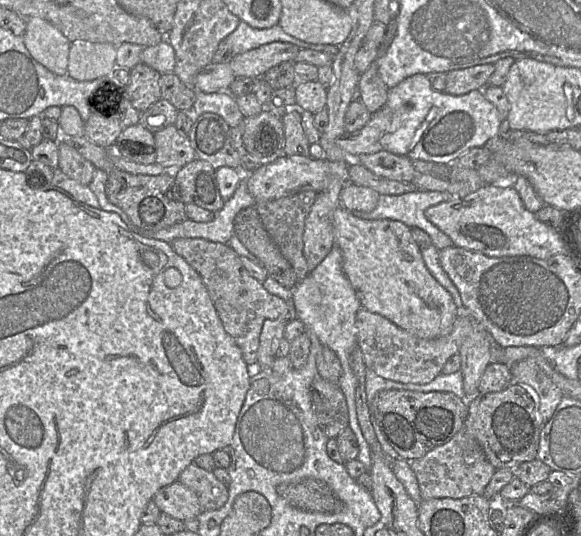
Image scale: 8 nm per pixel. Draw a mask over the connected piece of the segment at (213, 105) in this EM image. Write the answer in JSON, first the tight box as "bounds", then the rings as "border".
{"bounds":[190,91,244,127],"border":[[[196,91],[196,99],[190,111],[193,116],[215,113],[221,116],[231,127],[240,126],[244,119],[234,97],[228,91],[204,93]]]}

